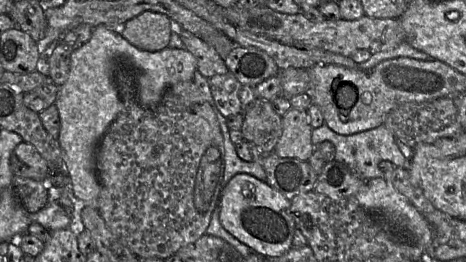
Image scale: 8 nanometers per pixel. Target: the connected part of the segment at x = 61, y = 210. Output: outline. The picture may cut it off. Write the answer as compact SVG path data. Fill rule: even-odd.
M67 190L58 201L49 202L37 213L29 213L31 223L37 223L48 231L68 229L72 220L73 203L67 196Z

